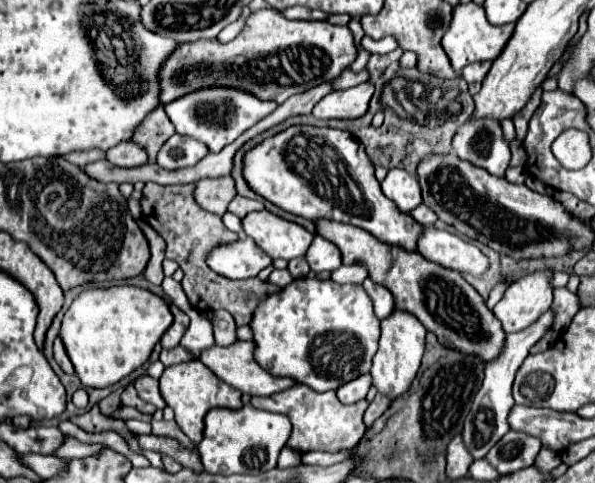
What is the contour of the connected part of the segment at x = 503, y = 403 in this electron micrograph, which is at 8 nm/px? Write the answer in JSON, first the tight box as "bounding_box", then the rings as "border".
{"bounding_box":[462,309,554,455],"border":[[[548,309],[544,315],[538,317],[538,321],[534,321],[526,329],[506,335],[506,347],[504,347],[502,355],[494,363],[486,365],[482,387],[472,401],[470,413],[466,415],[464,429],[462,429],[462,441],[472,455],[486,455],[486,451],[510,429],[510,427],[506,427],[506,411],[510,411],[510,407],[514,405],[512,391],[510,391],[510,387],[514,383],[514,375],[516,375],[518,367],[522,365],[522,361],[526,359],[530,347],[552,327],[552,323],[554,323],[554,311]]]}

